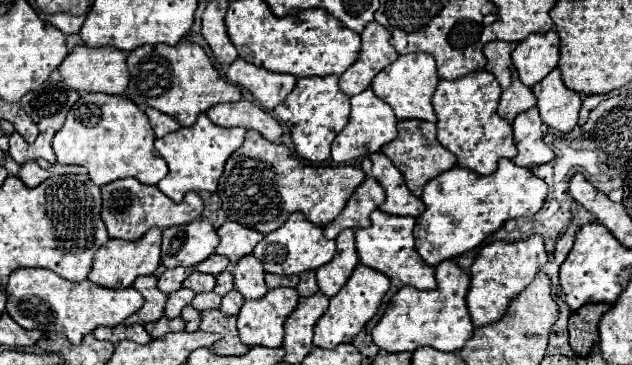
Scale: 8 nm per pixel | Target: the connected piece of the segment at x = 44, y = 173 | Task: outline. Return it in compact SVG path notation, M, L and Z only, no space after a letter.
M30 160L30 162L26 162L26 164L20 166L20 180L22 180L26 186L30 186L30 188L38 186L38 184L44 182L48 176L50 176L50 170L42 170L34 160Z

